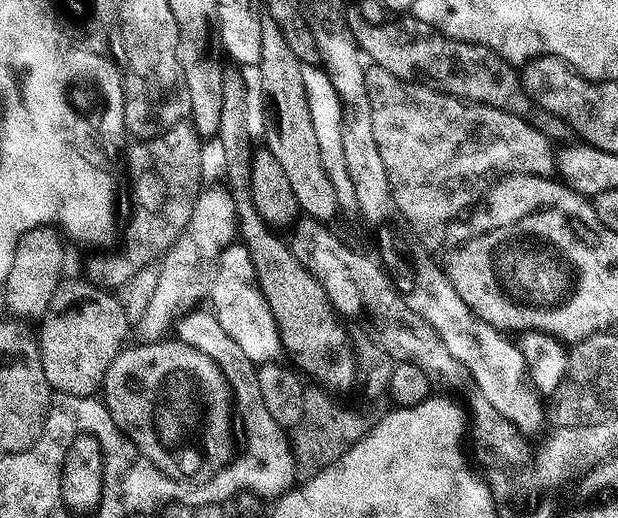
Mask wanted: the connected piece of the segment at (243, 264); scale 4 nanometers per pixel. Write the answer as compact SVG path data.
M241 243L230 244L219 255L217 263L216 275L210 281L208 297L212 299L212 313L220 327L239 344L244 354L255 364L279 358L279 353L282 353L284 348L278 322L261 288L255 283L254 264L247 247Z

